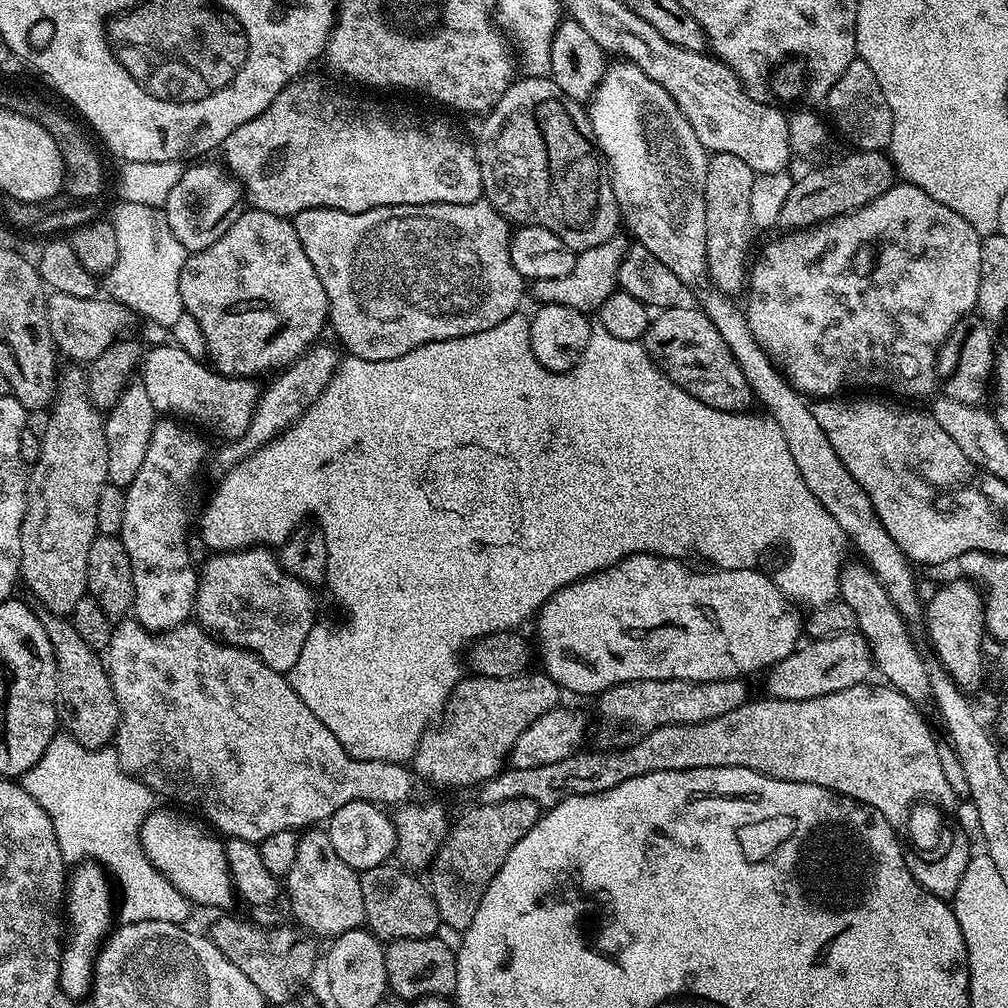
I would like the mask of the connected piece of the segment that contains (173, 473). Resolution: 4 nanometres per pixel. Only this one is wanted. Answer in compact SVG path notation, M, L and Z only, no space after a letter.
M176 418L157 419L150 434L150 446L146 446L146 458L142 462L134 482L124 493L126 518L122 518L120 541L130 554L130 566L134 578L134 619L147 632L165 632L189 623L196 606L198 572L192 569L192 552L188 549L188 499L192 496L192 483L204 468L204 440L199 431L191 432L187 423Z

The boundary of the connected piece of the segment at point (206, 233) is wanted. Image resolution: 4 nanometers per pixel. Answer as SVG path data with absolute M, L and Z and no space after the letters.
M192 162L185 167L182 178L178 178L170 198L166 198L163 206L170 230L178 241L182 242L188 254L206 250L206 246L218 242L218 238L222 238L222 234L226 234L226 230L234 226L234 222L246 208L243 187L240 181L229 173L227 167L219 163L200 163L204 162Z

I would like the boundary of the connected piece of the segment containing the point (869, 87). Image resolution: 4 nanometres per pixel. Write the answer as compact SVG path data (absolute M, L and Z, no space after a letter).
M857 58L846 66L842 78L838 78L830 90L826 107L837 130L852 143L853 149L862 152L884 152L887 149L894 130L894 118L886 94L882 94L882 86L878 86L878 78L874 78L874 70L870 70L864 60Z

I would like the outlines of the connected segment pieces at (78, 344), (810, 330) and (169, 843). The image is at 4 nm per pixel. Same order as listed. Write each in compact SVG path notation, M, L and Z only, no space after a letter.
M52 292L48 296L48 321L50 334L57 349L69 356L72 362L91 362L110 346L112 341L123 337L128 328L130 312L116 300L109 298L73 298L71 294Z
M897 182L886 194L874 198L866 206L857 208L854 212L847 212L844 216L836 216L817 224L814 228L788 230L777 240L772 240L764 248L760 257L755 257L750 268L750 275L746 285L746 311L750 322L750 334L760 344L761 348L772 357L773 361L782 369L787 381L797 392L808 398L832 398L844 388L844 384L853 384L856 388L893 388L904 396L928 396L938 388L938 373L936 370L936 353L944 343L948 333L958 321L963 320L976 308L978 298L978 282L982 274L982 246L981 235L962 218L962 214L954 214L950 206L942 206L926 190L913 184Z
M176 806L168 807L172 808L153 807L152 813L142 822L140 841L142 842L142 850L146 854L146 858L193 905L205 904L208 908L220 908L216 910L231 909L228 907L231 906L232 900L234 901L234 889L232 879L228 873L226 854L224 853L225 841L219 835L209 831L199 819L196 819L197 821L191 820L184 813L187 811L181 810Z

